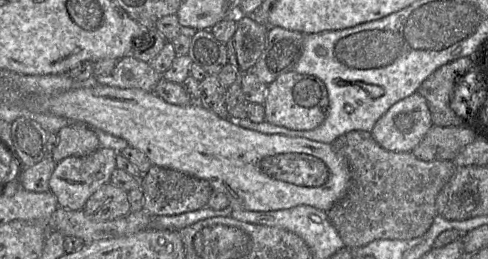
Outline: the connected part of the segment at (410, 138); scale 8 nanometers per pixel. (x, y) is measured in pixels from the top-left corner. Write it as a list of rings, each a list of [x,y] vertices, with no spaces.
[[[416,92],[391,106],[371,134],[388,151],[412,152],[432,126],[427,101]]]

